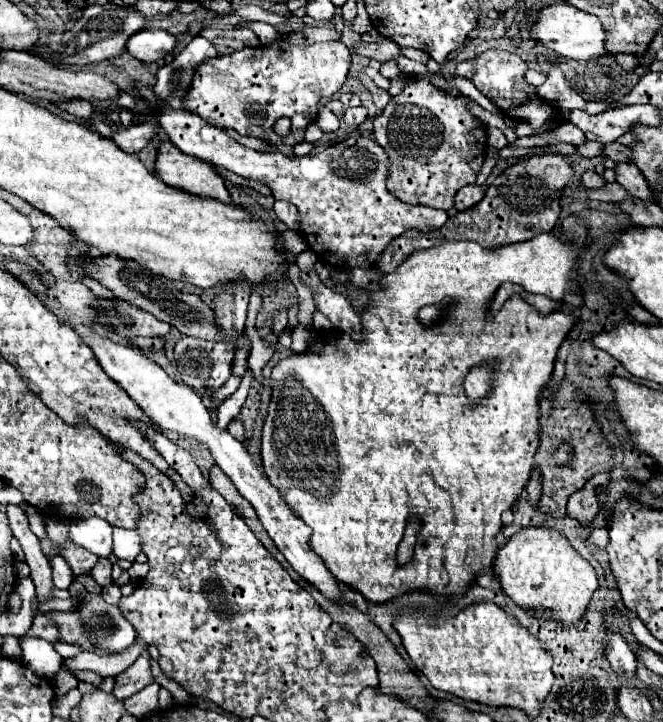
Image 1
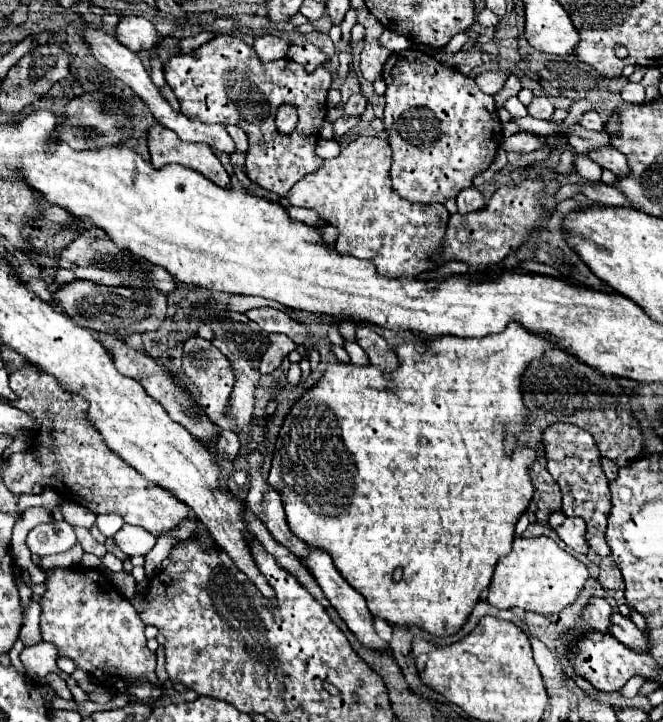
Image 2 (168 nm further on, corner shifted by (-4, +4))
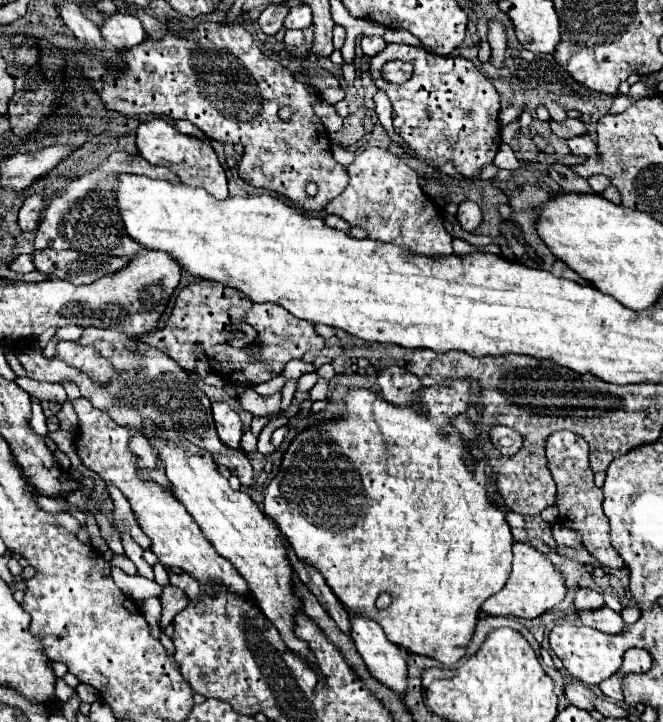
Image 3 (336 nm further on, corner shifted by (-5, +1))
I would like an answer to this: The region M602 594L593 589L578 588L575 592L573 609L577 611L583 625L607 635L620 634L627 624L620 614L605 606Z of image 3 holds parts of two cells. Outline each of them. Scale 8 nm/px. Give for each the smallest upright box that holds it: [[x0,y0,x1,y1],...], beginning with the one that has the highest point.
[[573,588,605,612],[577,607,627,635]]

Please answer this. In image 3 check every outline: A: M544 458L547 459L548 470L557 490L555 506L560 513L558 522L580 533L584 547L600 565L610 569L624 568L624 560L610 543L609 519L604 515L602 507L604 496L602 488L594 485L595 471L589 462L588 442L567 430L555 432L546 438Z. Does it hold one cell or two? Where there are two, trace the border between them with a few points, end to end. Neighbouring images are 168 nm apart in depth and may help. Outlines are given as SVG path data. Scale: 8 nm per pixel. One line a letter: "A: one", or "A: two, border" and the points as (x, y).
A: one

